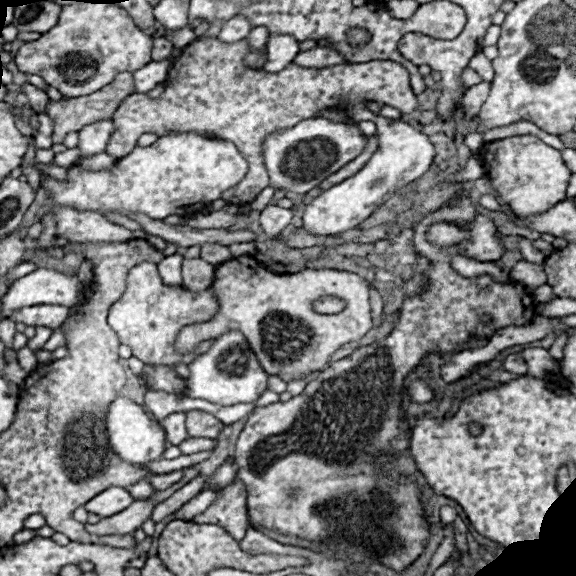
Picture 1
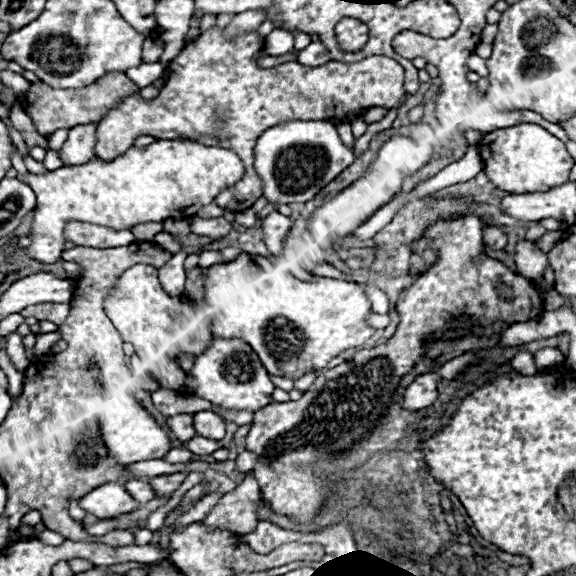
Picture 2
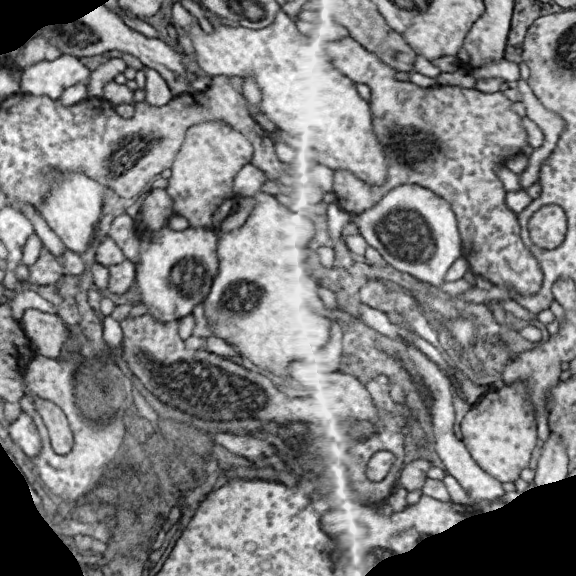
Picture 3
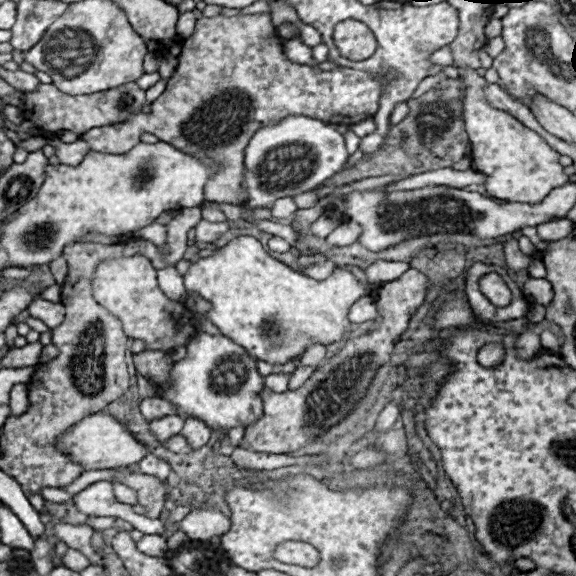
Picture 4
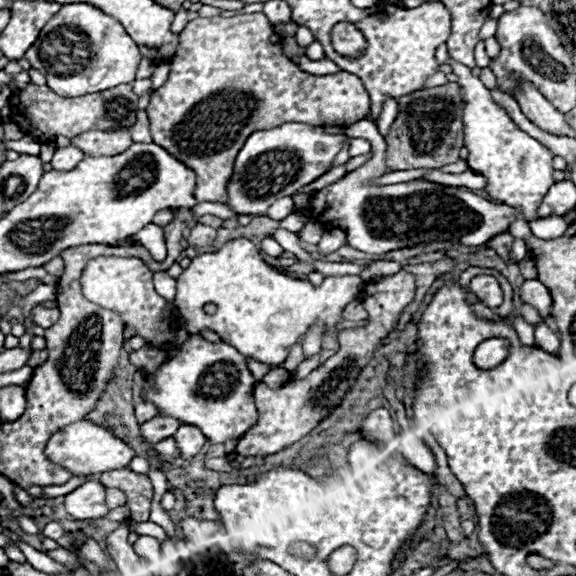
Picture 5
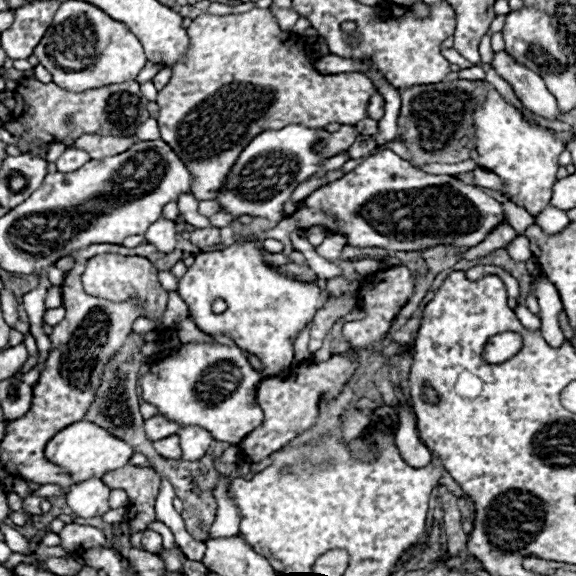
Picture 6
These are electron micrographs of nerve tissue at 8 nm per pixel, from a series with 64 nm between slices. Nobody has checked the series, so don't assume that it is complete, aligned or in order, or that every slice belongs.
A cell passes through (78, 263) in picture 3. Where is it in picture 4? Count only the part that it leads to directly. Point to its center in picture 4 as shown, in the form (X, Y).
(150, 465)

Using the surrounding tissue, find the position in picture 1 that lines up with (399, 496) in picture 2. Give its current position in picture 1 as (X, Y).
(398, 503)

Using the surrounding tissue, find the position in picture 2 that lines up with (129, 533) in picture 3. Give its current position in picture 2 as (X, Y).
(425, 535)

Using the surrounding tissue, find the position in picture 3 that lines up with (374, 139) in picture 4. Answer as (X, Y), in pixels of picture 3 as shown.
(463, 295)

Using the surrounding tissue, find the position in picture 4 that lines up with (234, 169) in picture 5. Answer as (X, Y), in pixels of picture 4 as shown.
(240, 167)

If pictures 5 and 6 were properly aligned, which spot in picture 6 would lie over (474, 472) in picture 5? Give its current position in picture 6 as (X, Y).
(468, 474)

